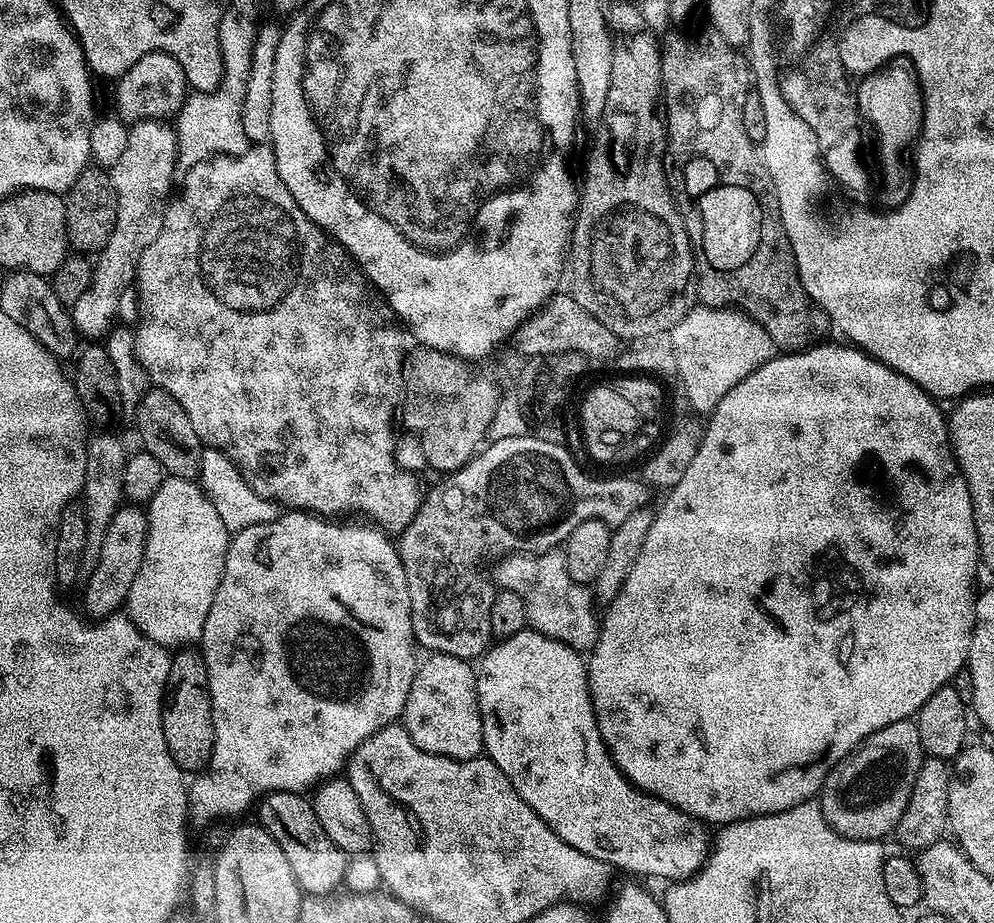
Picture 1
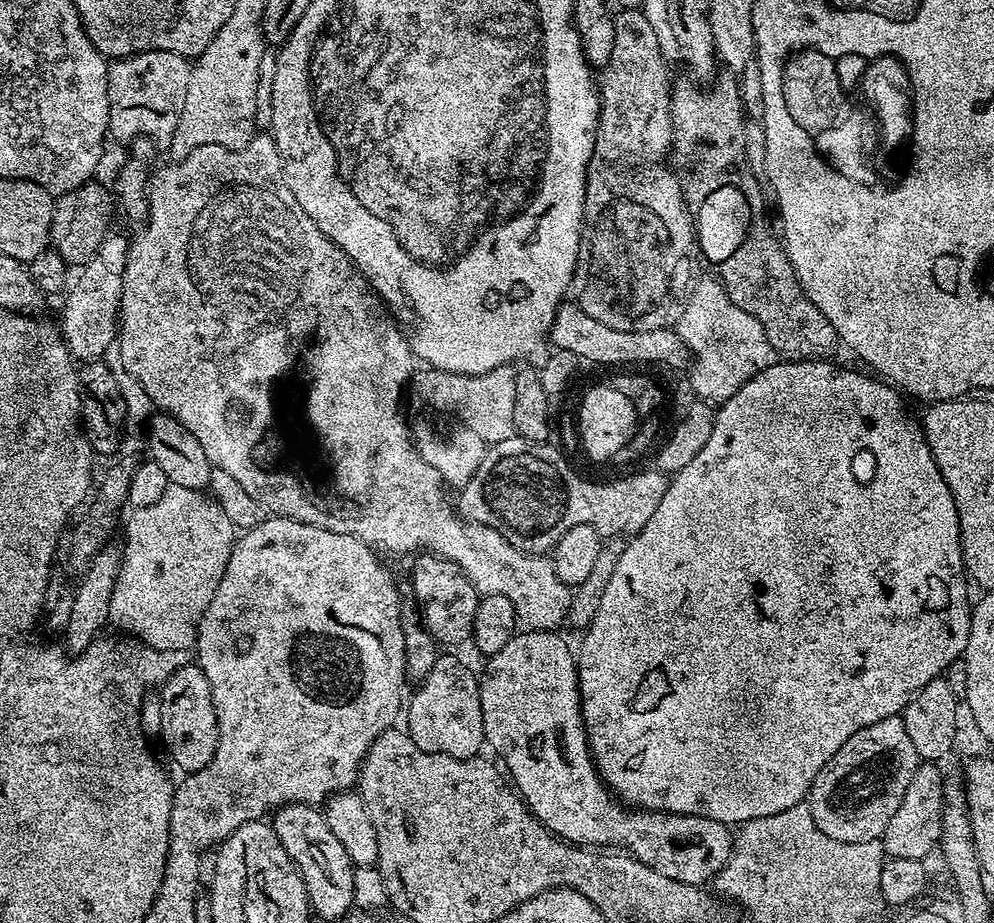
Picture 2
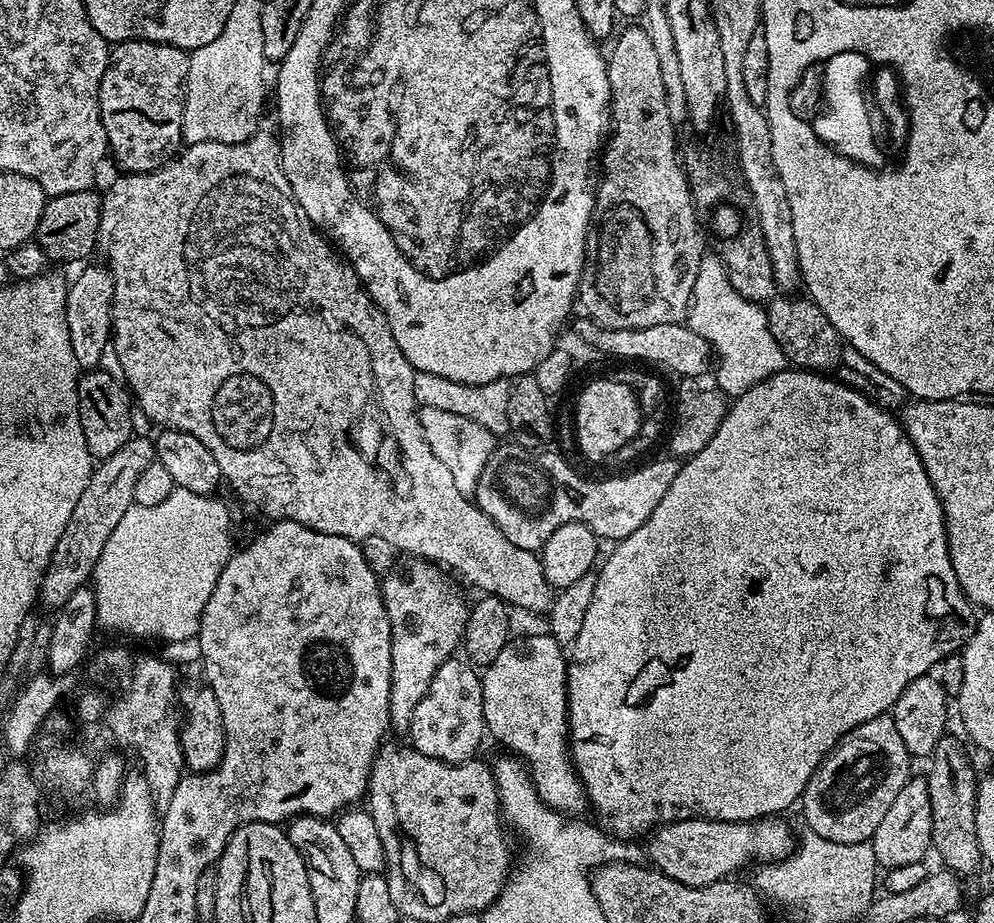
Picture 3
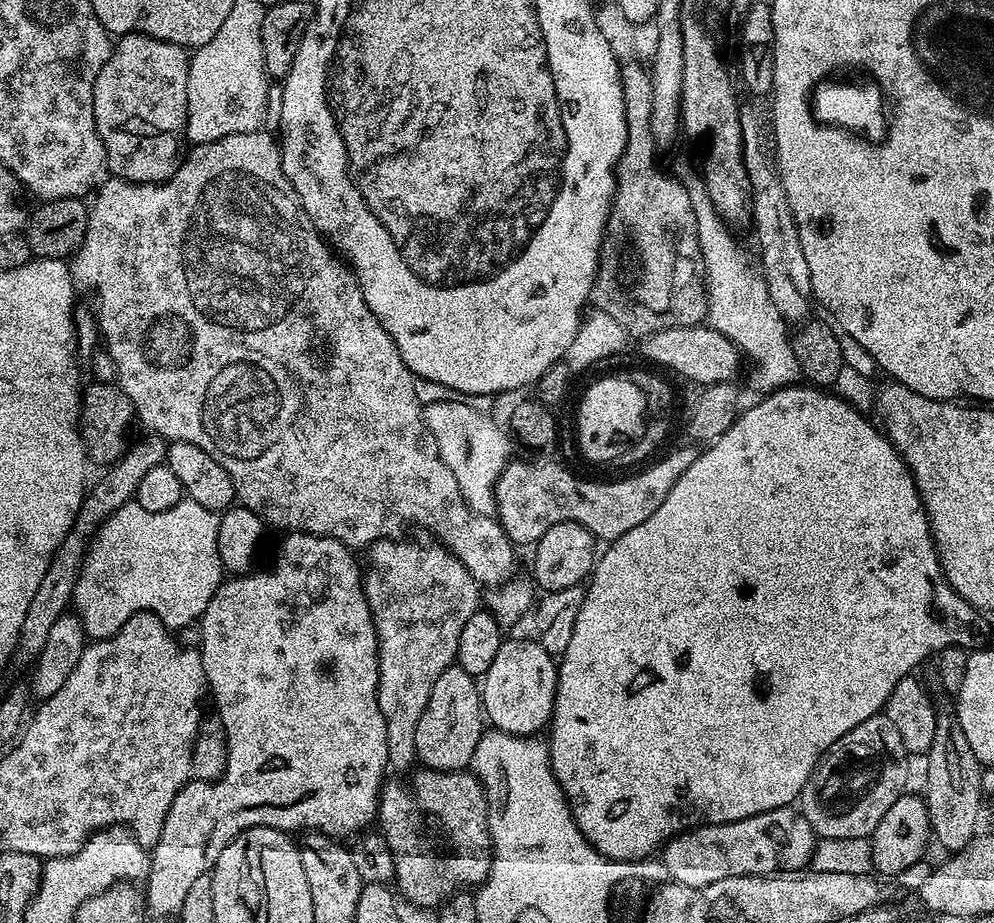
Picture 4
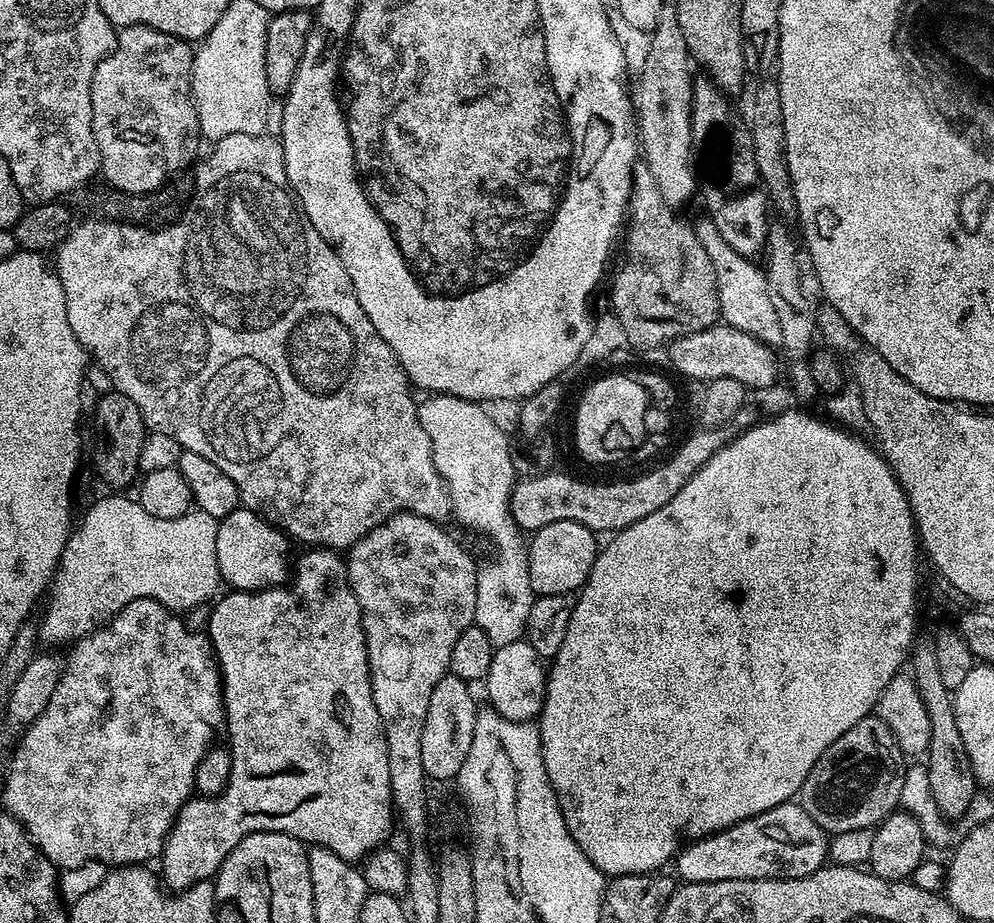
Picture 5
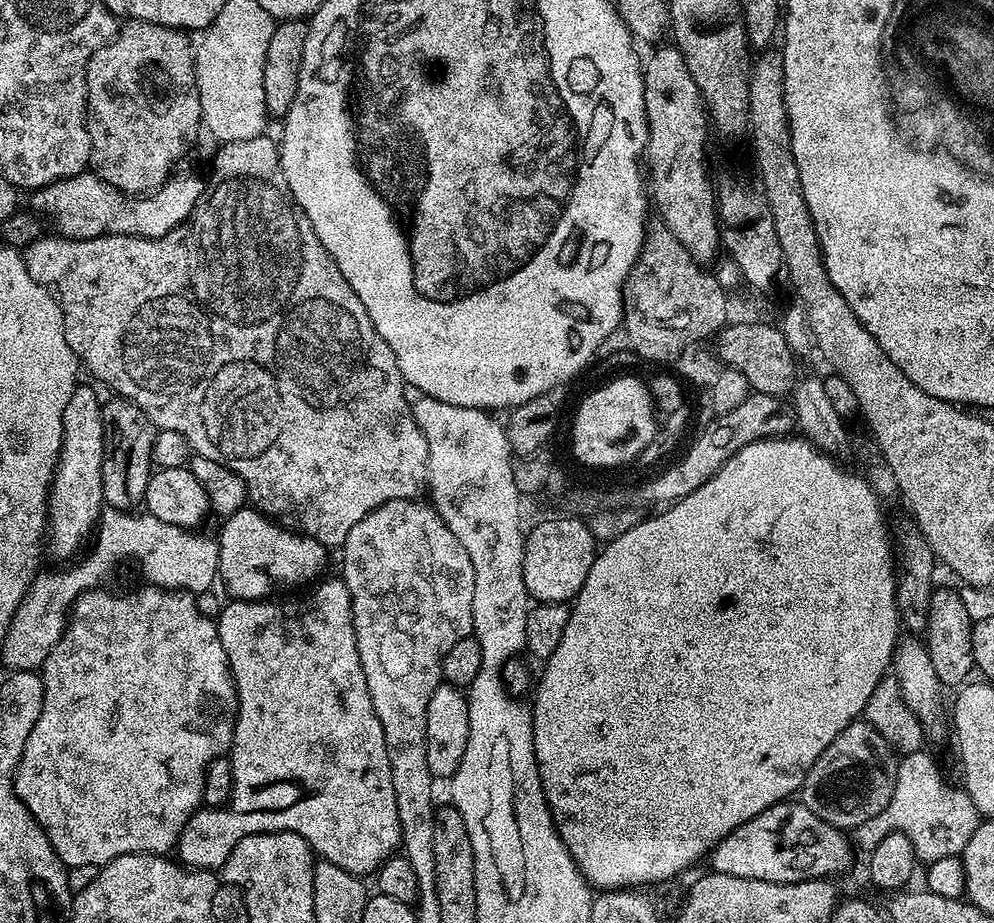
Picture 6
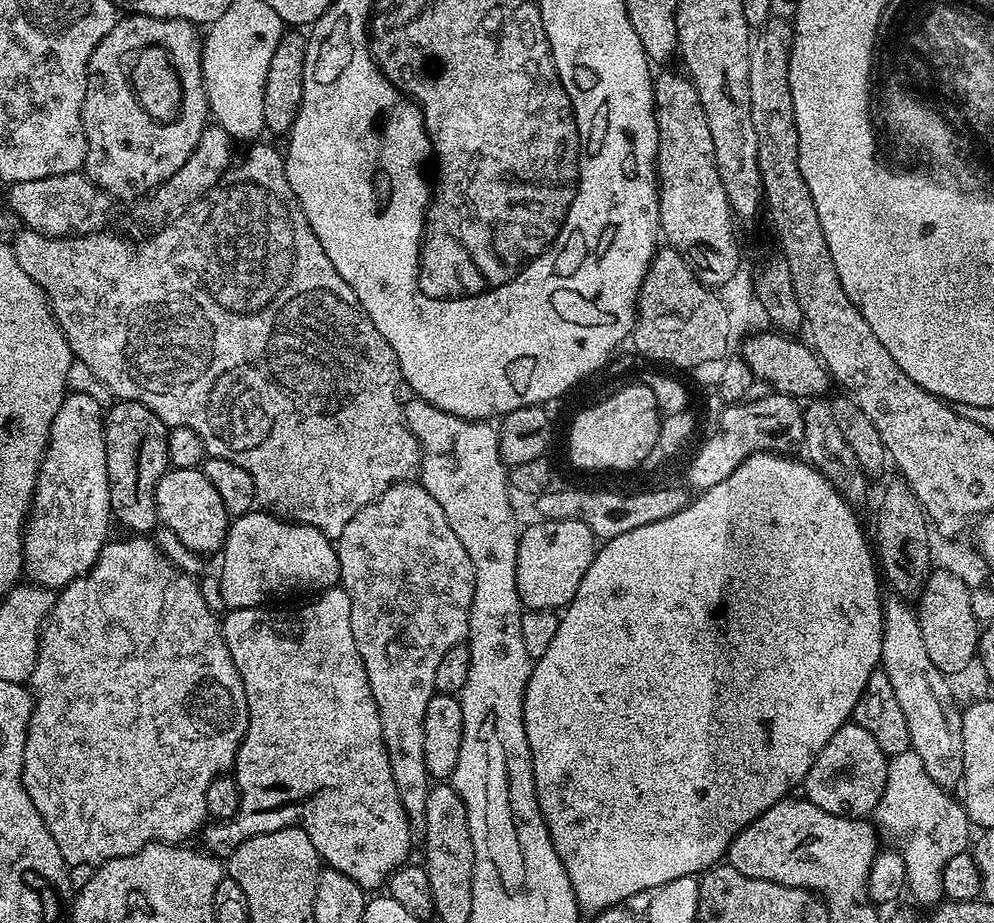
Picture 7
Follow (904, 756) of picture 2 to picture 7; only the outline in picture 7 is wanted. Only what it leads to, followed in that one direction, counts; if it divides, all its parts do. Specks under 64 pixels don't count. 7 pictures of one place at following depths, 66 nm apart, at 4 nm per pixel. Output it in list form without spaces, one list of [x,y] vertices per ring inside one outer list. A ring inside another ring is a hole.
[[[855,722],[841,726],[822,746],[822,754],[814,758],[814,766],[806,774],[802,785],[803,795],[826,814],[849,818],[871,817],[887,786],[889,757],[884,755],[882,746],[874,742],[870,730],[862,730]]]

